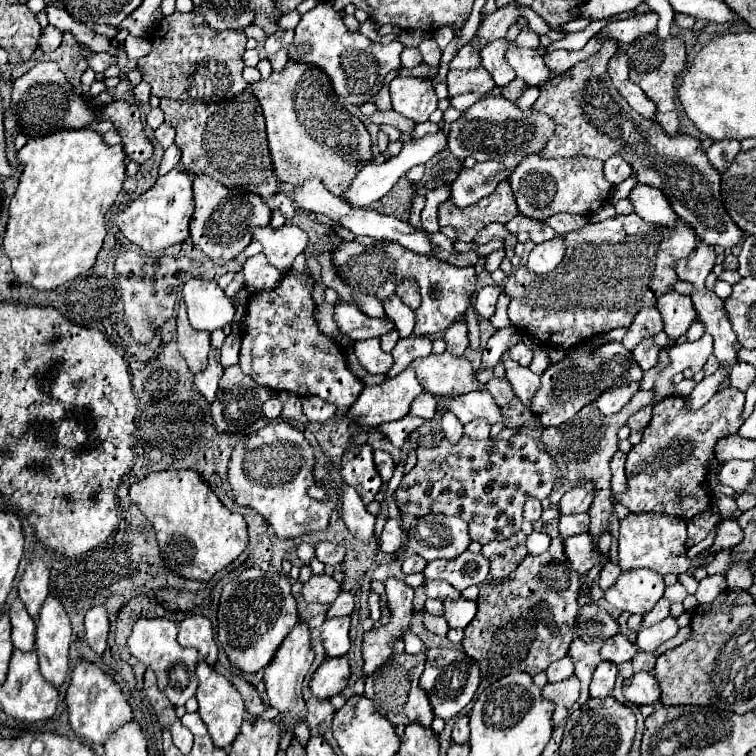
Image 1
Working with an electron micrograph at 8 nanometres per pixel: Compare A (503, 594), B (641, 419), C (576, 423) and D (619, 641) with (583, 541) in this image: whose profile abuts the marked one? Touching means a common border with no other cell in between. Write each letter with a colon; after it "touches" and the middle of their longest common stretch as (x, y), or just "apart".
A: touches (568, 560)
B: apart
C: touches (591, 538)
D: apart

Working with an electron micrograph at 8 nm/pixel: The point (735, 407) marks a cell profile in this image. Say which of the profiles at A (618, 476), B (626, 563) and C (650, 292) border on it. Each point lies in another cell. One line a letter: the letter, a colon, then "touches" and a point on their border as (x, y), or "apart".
A: touches (626, 477)
B: touches (661, 513)
C: apart

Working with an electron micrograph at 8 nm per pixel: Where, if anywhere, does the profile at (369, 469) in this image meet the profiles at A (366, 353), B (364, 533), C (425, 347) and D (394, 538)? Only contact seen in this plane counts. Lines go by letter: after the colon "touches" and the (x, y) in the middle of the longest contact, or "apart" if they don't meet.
A: apart
B: touches (357, 492)
C: apart
D: apart

